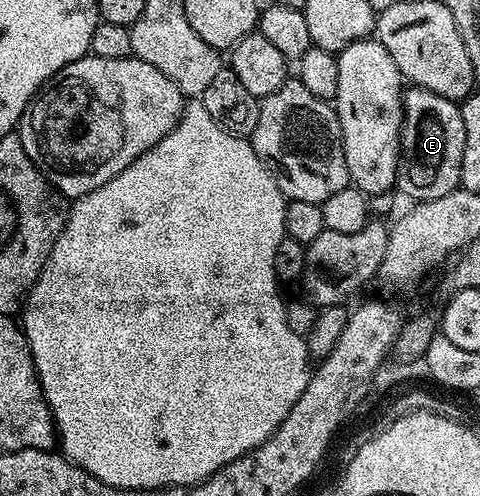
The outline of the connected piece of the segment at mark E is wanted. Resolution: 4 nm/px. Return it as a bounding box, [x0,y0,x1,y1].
[397,85,464,203]

